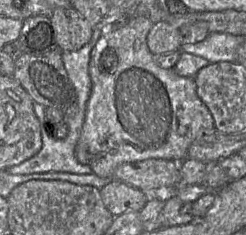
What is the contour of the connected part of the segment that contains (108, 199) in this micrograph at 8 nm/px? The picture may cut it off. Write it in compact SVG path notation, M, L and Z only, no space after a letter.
M114 179L100 189L100 193L103 204L115 217L140 212L148 202L144 191Z

